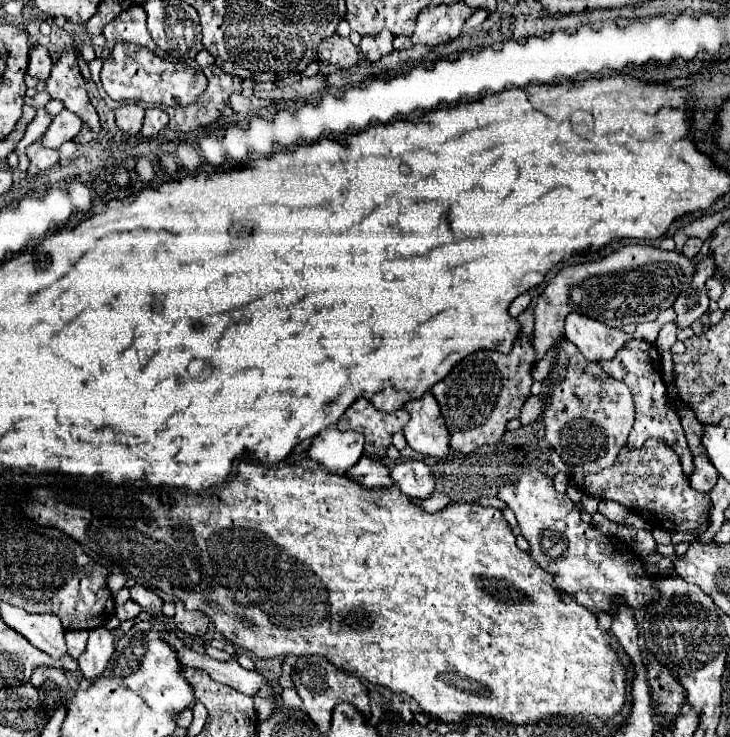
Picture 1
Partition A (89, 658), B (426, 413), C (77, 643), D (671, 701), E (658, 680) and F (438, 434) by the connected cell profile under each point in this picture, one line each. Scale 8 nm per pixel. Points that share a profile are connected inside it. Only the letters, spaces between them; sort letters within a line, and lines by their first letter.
A
B F
C
D E

